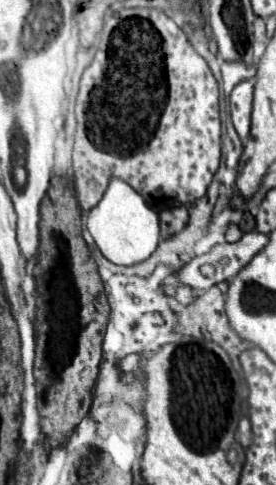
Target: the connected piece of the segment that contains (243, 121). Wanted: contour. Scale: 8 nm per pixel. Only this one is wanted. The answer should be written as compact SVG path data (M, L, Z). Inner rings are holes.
M241 81L239 85L235 85L235 89L231 91L231 119L233 125L241 137L241 141L245 141L249 137L249 125L251 125L251 103L253 103L253 81Z

